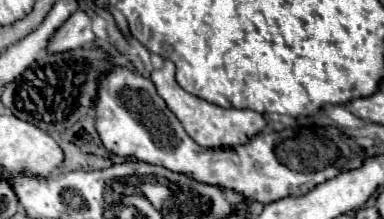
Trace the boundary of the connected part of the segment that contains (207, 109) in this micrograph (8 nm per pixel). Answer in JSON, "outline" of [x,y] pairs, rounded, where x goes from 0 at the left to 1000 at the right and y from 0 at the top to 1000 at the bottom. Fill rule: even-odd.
{"outline":[[[432,274],[422,320],[401,320],[391,365],[406,384],[411,429],[432,457],[438,493],[464,530],[464,548],[474,557],[479,594],[495,612],[495,630],[521,658],[526,676],[604,676],[604,667],[625,667],[635,648],[651,648],[667,612],[677,612],[693,584],[693,548],[682,521],[661,511],[661,502],[615,502],[615,493],[573,493],[563,475],[547,475],[516,438],[490,429],[453,356],[458,338],[458,301]]]}

